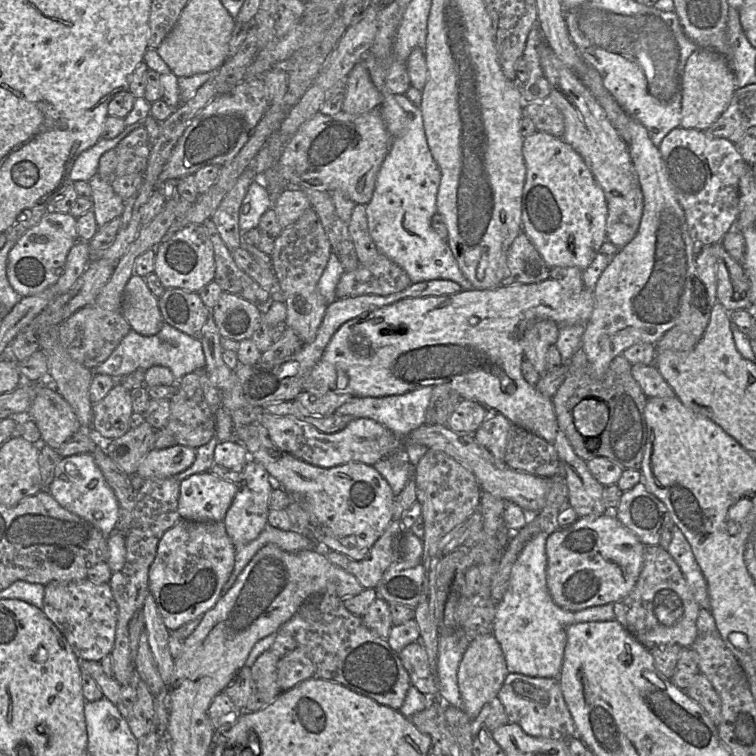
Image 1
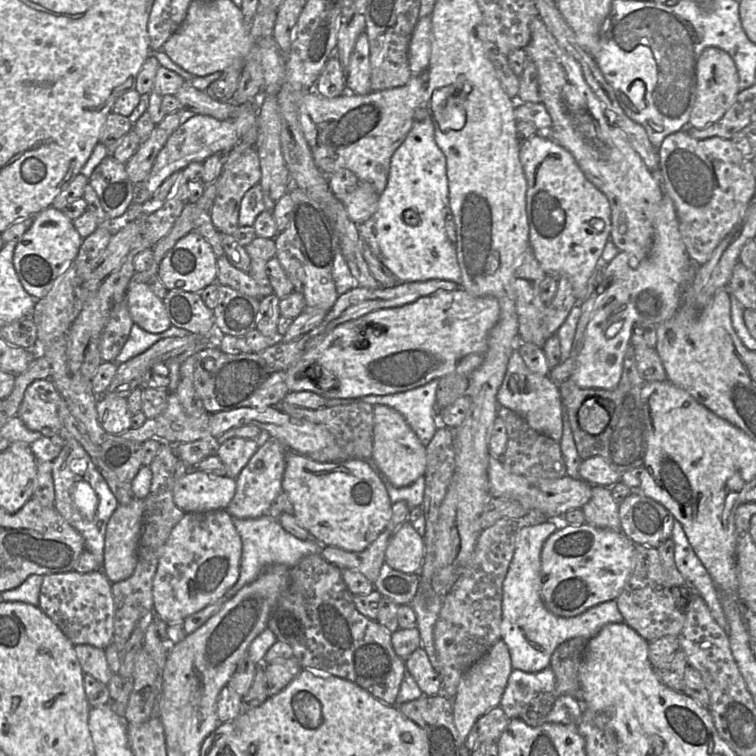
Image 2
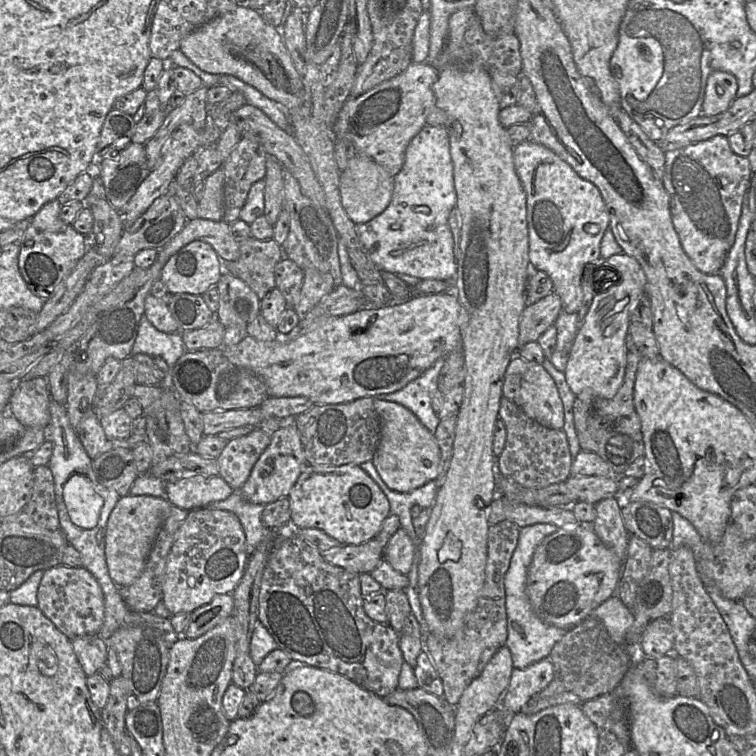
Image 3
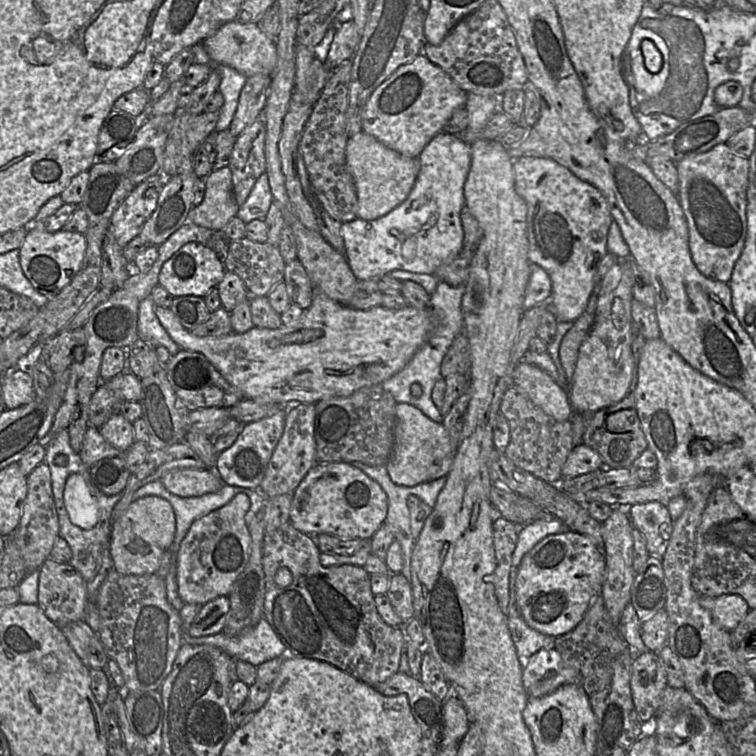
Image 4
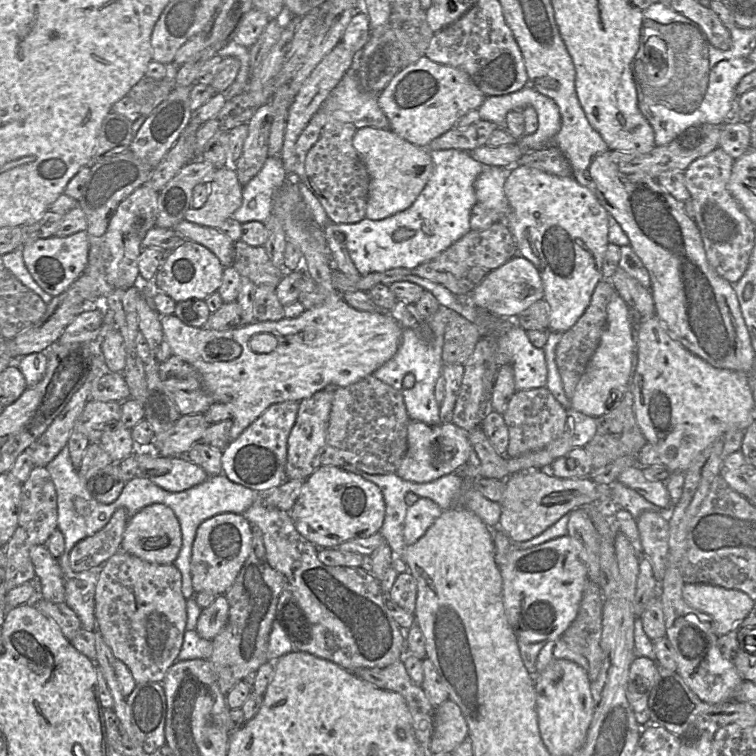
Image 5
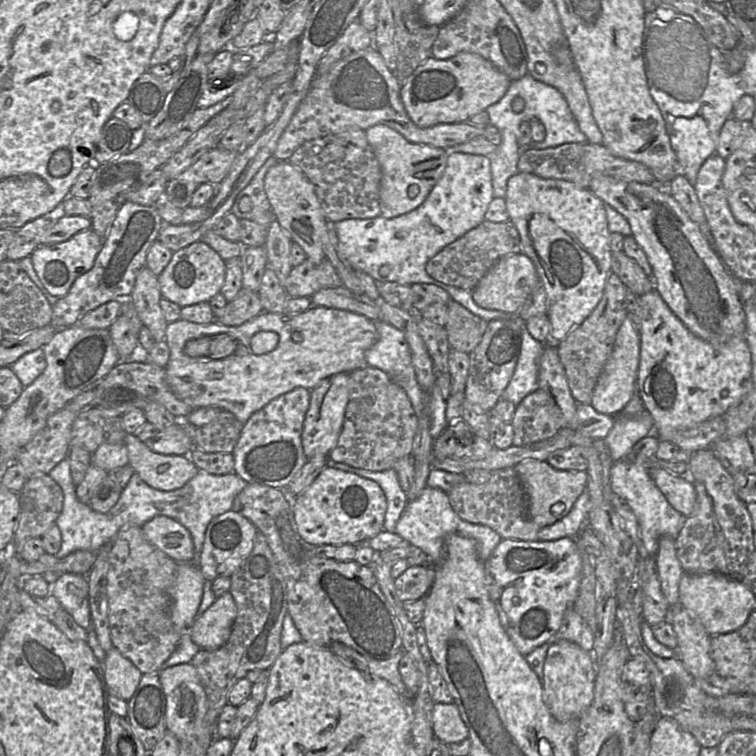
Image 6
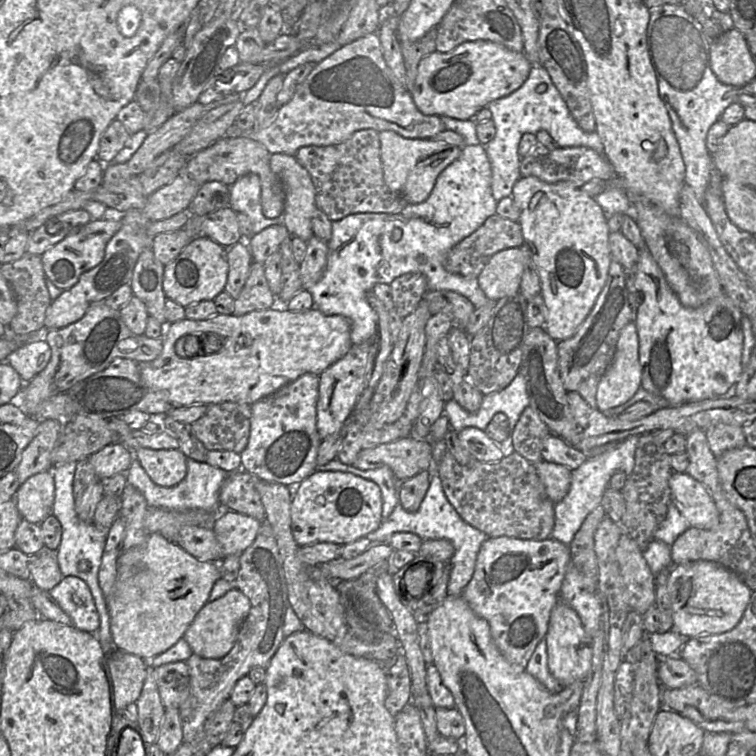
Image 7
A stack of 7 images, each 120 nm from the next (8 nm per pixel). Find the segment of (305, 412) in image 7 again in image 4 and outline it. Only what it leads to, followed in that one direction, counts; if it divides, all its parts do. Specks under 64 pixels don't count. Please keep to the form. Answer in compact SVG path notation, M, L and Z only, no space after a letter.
M287 410L247 423L236 441L228 449L220 452L216 459L215 473L231 486L258 490L264 478L267 465L283 434Z

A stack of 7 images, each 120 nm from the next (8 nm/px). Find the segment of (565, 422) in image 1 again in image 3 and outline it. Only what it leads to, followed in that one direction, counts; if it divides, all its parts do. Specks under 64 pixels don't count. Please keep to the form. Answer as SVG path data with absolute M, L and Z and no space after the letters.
M628 335L626 341L627 365L624 381L613 398L601 398L588 392L576 396L573 411L575 428L582 450L597 453L618 477L640 456L645 456L645 445L640 417L634 405L634 386L642 358Z

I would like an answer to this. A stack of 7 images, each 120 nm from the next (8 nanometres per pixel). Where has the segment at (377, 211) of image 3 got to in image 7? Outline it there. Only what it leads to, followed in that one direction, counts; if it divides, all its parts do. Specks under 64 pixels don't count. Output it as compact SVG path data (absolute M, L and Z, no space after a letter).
M391 130L379 132L379 140L384 182L408 204L419 204L429 197L438 175L459 157L462 149L432 139L404 138Z

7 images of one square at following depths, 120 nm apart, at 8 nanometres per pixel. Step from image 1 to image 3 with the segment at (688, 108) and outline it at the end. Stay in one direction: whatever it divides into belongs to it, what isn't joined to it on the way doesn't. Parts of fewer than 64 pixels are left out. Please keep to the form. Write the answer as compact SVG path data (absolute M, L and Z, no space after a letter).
M714 70L707 79L702 104L704 116L715 116L725 112L736 97L737 79L729 72Z

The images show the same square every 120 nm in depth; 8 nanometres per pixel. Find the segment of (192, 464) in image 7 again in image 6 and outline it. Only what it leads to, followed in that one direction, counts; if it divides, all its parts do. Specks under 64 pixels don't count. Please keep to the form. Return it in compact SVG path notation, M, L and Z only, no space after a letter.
M199 469L197 475L182 488L161 491L150 487L135 472L115 504L119 504L120 508L114 514L107 513L103 520L114 521L114 525L118 525L118 528L122 529L124 526L142 527L156 516L173 518L191 533L194 544L194 560L192 563L199 566L199 556L208 525L214 518L232 510L235 497L247 484L235 473L214 475Z

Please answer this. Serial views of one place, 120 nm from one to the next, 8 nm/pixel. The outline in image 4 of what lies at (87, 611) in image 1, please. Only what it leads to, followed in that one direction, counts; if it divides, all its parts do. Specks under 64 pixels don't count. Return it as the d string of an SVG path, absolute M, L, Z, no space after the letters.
M50 557L40 567L38 606L58 627L84 620L87 585L81 574L69 563L59 563Z

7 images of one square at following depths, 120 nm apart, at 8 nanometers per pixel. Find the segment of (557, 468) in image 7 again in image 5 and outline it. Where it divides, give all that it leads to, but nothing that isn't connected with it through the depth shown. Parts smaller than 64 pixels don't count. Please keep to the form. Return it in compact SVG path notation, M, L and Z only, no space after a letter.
M550 467L528 468L512 474L505 481L500 500L499 528L513 543L528 541L555 524L564 515L585 504L612 498L609 485L597 484L590 477L558 478Z

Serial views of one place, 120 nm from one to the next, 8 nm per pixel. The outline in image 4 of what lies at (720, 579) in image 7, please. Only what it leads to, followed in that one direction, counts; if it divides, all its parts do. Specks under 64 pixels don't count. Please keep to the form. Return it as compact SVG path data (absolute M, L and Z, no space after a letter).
M736 594L718 597L700 595L699 603L711 613L718 626L728 632L733 631L750 610L747 602Z

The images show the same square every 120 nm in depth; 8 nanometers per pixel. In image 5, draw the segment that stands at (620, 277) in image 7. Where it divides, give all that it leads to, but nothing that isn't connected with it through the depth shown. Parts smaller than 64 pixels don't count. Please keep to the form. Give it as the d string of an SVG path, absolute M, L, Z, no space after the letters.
M602 279L594 289L590 304L579 320L566 332L556 346L555 360L561 375L566 397L572 398L576 385L596 351L607 321L607 305L616 294L611 280Z

